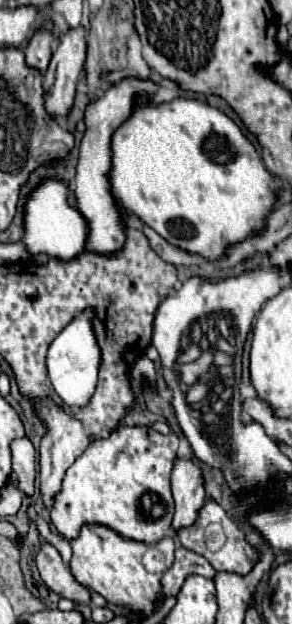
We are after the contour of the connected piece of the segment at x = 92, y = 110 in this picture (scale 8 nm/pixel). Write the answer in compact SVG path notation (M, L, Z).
M123 78L119 84L109 86L99 98L91 100L85 106L85 134L79 144L79 164L77 164L77 176L75 176L75 196L77 196L77 208L85 216L89 224L89 240L87 250L97 254L111 254L119 250L125 242L125 226L121 224L125 214L115 204L111 190L109 190L109 168L111 168L111 136L125 122L133 110L133 100L137 94L153 96L153 92L159 88L159 84L153 78Z

